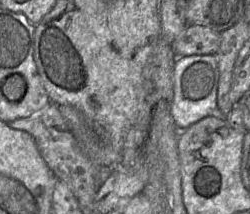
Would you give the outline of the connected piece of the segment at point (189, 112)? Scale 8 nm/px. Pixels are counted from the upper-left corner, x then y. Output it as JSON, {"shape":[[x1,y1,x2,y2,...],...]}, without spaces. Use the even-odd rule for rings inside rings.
{"shape":[[215,55,176,57,173,67,173,98,171,114,179,131,185,130,202,118,217,114,219,70]]}

